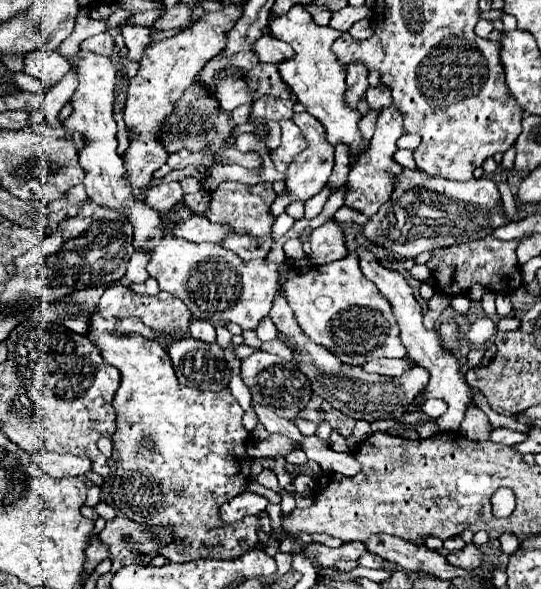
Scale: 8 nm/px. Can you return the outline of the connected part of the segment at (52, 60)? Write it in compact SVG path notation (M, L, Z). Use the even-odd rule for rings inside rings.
M33 50L25 56L25 72L45 84L59 82L69 70L69 62L55 50Z

